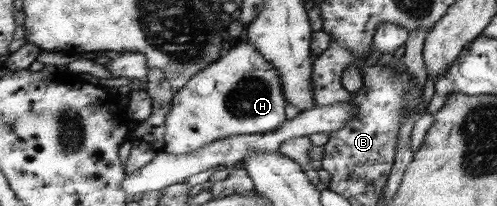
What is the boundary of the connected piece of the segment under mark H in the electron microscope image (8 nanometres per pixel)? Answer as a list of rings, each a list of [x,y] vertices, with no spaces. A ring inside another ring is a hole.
[[[240,39],[213,63],[208,64],[180,90],[174,93],[171,108],[165,117],[165,146],[169,154],[190,154],[198,148],[211,144],[220,138],[237,135],[266,133],[279,128],[285,122],[285,92],[280,72],[255,48],[253,43]]]

